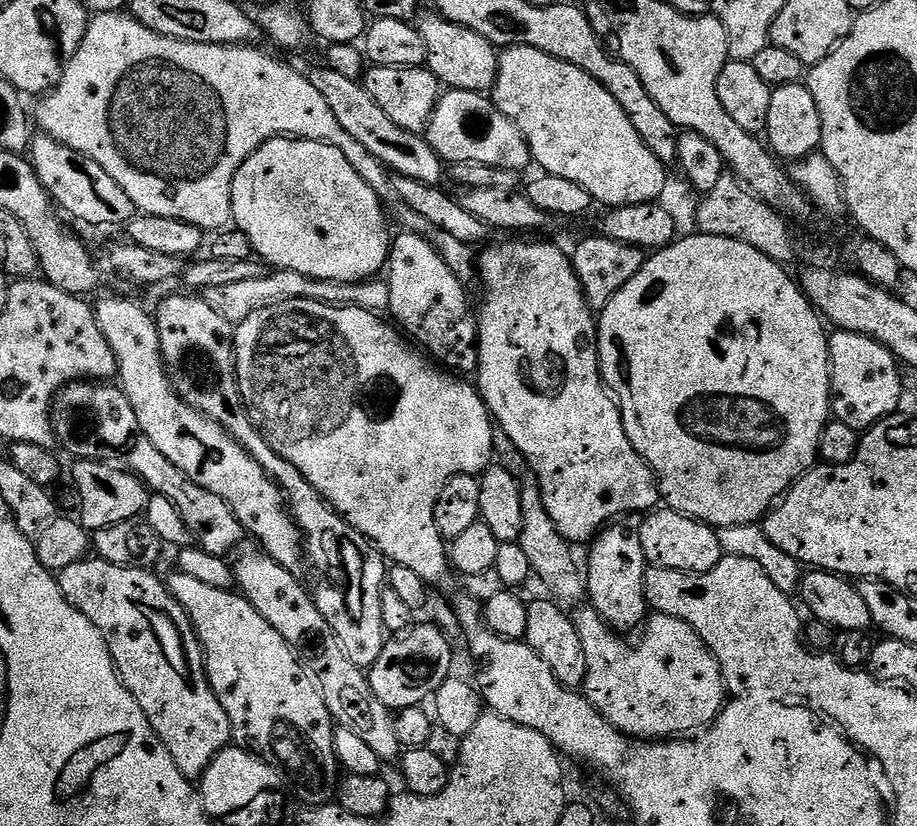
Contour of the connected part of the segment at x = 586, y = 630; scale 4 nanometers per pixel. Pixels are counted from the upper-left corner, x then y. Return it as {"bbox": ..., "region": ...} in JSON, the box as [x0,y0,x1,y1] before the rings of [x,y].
{"bbox":[575,606,726,740],"region":[[[590,606],[575,613],[578,638],[582,638],[582,651],[586,653],[586,678],[583,695],[619,732],[638,740],[666,740],[684,738],[699,733],[713,724],[726,703],[726,689],[720,667],[712,651],[702,642],[690,625],[673,616],[653,615],[643,625],[644,637],[637,648],[631,648],[605,624],[604,619]]]}

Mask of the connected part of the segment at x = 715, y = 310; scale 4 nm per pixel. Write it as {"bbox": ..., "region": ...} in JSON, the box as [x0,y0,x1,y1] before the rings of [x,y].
{"bbox":[598,234,832,530],"region":[[[703,234],[695,235],[681,235],[673,240],[672,243],[667,244],[665,248],[653,251],[645,259],[642,270],[638,274],[634,274],[634,278],[630,278],[630,282],[626,282],[626,286],[622,286],[622,290],[618,290],[618,294],[614,294],[614,298],[610,298],[610,302],[599,313],[598,347],[600,349],[600,375],[603,376],[605,385],[610,389],[613,397],[618,398],[620,417],[624,423],[626,438],[630,438],[634,450],[638,450],[638,454],[651,466],[652,473],[656,475],[656,487],[660,490],[663,503],[673,512],[681,512],[682,515],[688,516],[692,520],[700,520],[704,524],[711,524],[713,528],[719,530],[726,527],[742,527],[744,524],[756,524],[763,521],[773,505],[787,493],[788,489],[805,472],[809,471],[817,463],[820,455],[820,439],[824,433],[824,428],[830,423],[830,413],[832,410],[832,367],[830,366],[830,358],[828,357],[828,337],[830,332],[820,313],[813,308],[812,303],[804,296],[804,291],[800,288],[799,283],[793,277],[792,280],[788,277],[789,269],[785,265],[774,262],[766,254],[762,254],[762,250],[754,250],[754,246],[750,246],[741,240],[722,238],[721,236],[706,236]]]}

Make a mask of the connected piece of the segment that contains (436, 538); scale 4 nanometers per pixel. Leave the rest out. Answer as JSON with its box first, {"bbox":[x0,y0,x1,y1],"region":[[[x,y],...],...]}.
{"bbox":[234,300,497,586],"region":[[[287,300],[251,312],[234,328],[238,386],[244,399],[244,408],[250,414],[254,426],[266,438],[268,445],[279,456],[286,458],[286,462],[290,462],[290,466],[294,466],[294,470],[298,470],[302,478],[306,478],[306,482],[314,488],[321,499],[327,502],[351,528],[372,541],[374,547],[384,555],[385,561],[410,566],[410,570],[416,571],[428,585],[436,586],[436,583],[450,572],[446,541],[438,534],[438,526],[434,522],[436,499],[442,486],[446,486],[450,478],[479,477],[493,463],[497,429],[487,406],[484,405],[484,399],[471,383],[463,384],[460,381],[463,379],[429,362],[387,319],[384,319],[383,315],[361,308],[323,304],[313,300]]]}

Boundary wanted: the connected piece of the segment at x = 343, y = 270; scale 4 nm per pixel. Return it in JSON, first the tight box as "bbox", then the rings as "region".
{"bbox":[232,136,394,284],"region":[[[276,136],[274,139],[268,140],[258,150],[254,150],[254,154],[250,154],[250,158],[246,158],[246,162],[242,162],[238,174],[234,174],[232,218],[239,232],[246,234],[246,238],[250,238],[253,253],[265,265],[273,264],[273,269],[281,272],[297,272],[315,280],[333,280],[339,284],[359,284],[379,277],[376,275],[379,272],[381,275],[385,271],[394,239],[393,233],[388,233],[390,220],[386,215],[384,204],[378,198],[378,194],[374,194],[374,190],[370,190],[370,186],[366,186],[366,181],[359,176],[358,170],[354,170],[354,166],[350,166],[350,162],[346,162],[346,154],[342,154],[342,150],[329,144],[313,140],[297,140],[291,136]]]}

